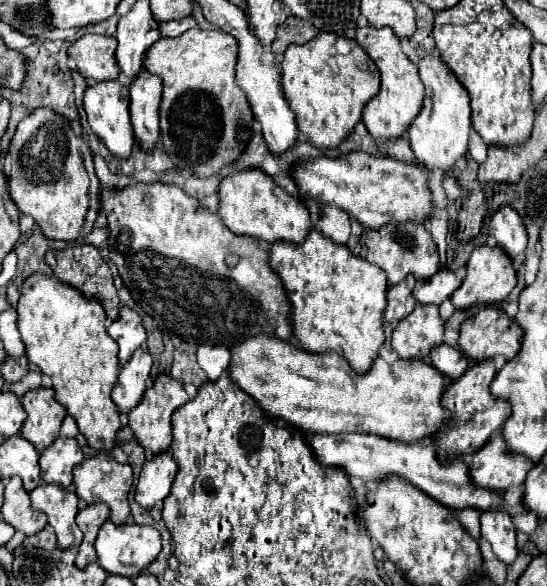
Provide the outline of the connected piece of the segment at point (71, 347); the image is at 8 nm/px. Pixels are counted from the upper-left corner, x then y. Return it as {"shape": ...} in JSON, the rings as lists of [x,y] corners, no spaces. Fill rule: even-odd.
{"shape":[[[33,274],[23,282],[17,314],[27,360],[51,378],[55,398],[75,418],[87,446],[93,450],[111,450],[121,430],[119,410],[111,400],[111,390],[119,376],[119,360],[115,340],[105,332],[105,310],[99,302],[83,298],[79,290],[55,278]]]}

